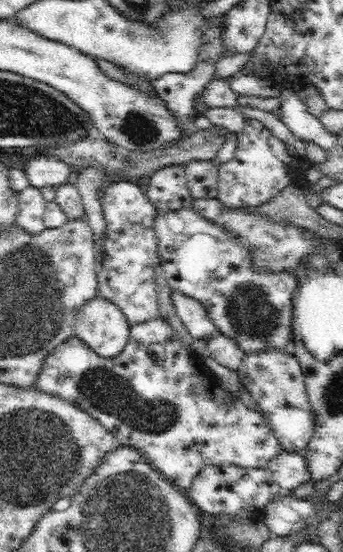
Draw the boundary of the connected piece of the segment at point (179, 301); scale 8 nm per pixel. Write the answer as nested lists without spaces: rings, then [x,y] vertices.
[[[172,291],[171,298],[177,316],[193,339],[209,339],[217,334],[213,320],[199,301],[179,291]]]

